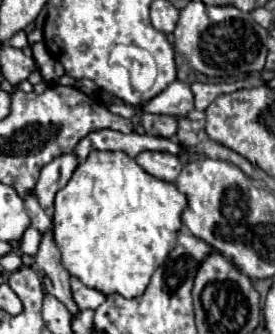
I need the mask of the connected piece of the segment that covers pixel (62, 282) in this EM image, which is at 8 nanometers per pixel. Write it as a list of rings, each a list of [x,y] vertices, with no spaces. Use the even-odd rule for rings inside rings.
[[[51,229],[47,233],[43,233],[39,251],[35,255],[35,267],[43,279],[43,285],[47,289],[47,293],[51,293],[53,297],[57,297],[71,313],[77,313],[77,305],[71,297],[71,289],[69,289],[69,273],[65,271],[65,267],[61,265],[61,255],[59,255],[59,247],[53,239]]]

